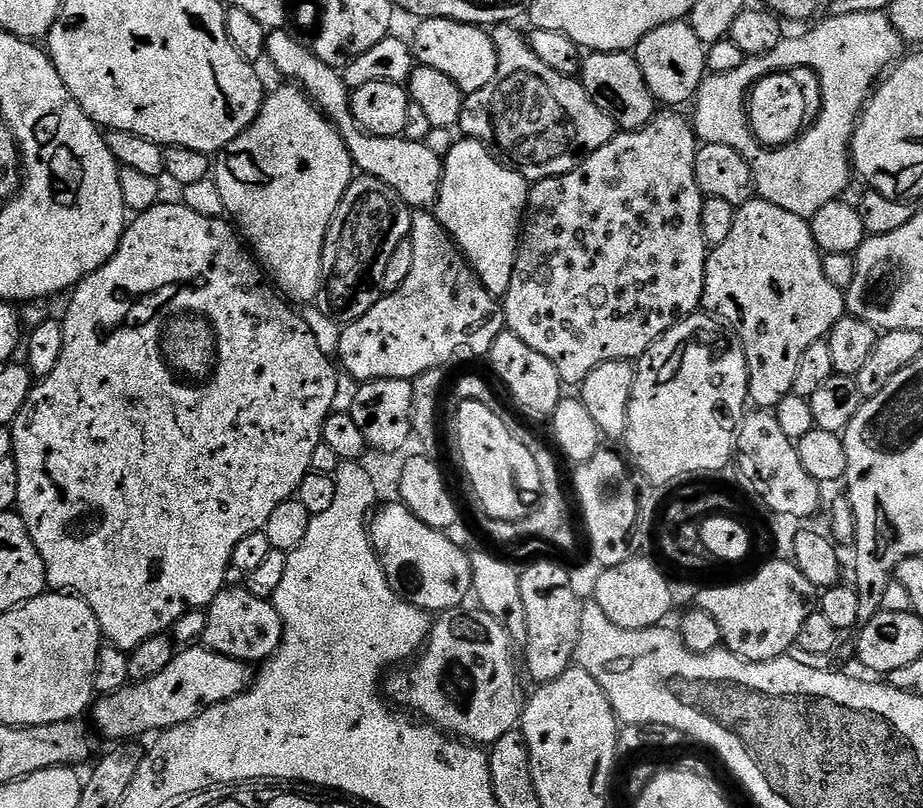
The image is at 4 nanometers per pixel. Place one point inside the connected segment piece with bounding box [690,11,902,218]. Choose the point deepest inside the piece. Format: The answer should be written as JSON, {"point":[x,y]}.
{"point":[848,52]}

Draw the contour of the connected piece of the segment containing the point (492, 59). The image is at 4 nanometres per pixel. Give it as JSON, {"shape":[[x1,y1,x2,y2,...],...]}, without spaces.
{"shape":[[421,19,416,28,414,55,417,65,425,64,439,70,458,82,465,94,482,90,490,83,490,78,498,74,498,50,492,41,491,31,478,24,463,24,457,20]]}

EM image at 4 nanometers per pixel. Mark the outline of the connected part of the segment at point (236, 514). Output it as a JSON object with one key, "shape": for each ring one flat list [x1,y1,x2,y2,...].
{"shape":[[161,202,154,205,150,210,139,213,133,220,136,221,133,224,131,221,125,227,124,236,120,239,120,245,114,255,98,271,90,273,85,280,80,281,71,293,73,296,72,301,68,304,68,313,62,316,64,325,62,358,58,358,58,366,54,366,54,370,50,370,50,374,43,377,33,387,32,393,26,398,26,402,18,414,18,418,10,425,14,438,12,459,15,460,18,470,18,494,14,508,15,511,19,512,22,522,26,522,26,530,30,530,30,538,34,542,38,554,42,554,42,562,48,579,47,587,85,600,90,606,90,610,94,610,94,618,98,618,103,639,111,647,120,648,129,654,138,646,142,646,142,642,155,636,165,635,169,631,167,628,171,624,178,623,187,612,192,612,195,608,207,609,208,605,214,602,216,595,224,591,226,587,224,579,227,578,228,572,230,573,232,568,234,546,238,546,238,542,242,542,242,538,246,538,246,534,262,532,270,514,274,514,274,510,278,510,278,506,282,506,282,502,295,497,296,491,302,486,302,482,307,478,309,472,312,471,314,450,322,443,326,418,333,413,332,407,334,406,338,375,337,365,333,361,333,365,328,361,328,356,320,349,320,344,316,341,311,326,296,313,299,311,269,283,255,255,249,251,245,241,238,235,237,229,227,219,194,214,194,210,190,210,183,202,176,202,176,204]]}

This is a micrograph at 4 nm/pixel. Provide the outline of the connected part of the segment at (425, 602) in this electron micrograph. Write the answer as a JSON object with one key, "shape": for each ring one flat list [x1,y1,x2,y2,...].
{"shape":[[393,502,382,508,371,517,370,535,372,547,380,557,394,594,429,614,447,614,459,609,464,595,467,597,472,587,469,555,451,540,451,535,434,530,426,526,426,522,414,518,404,504]]}

